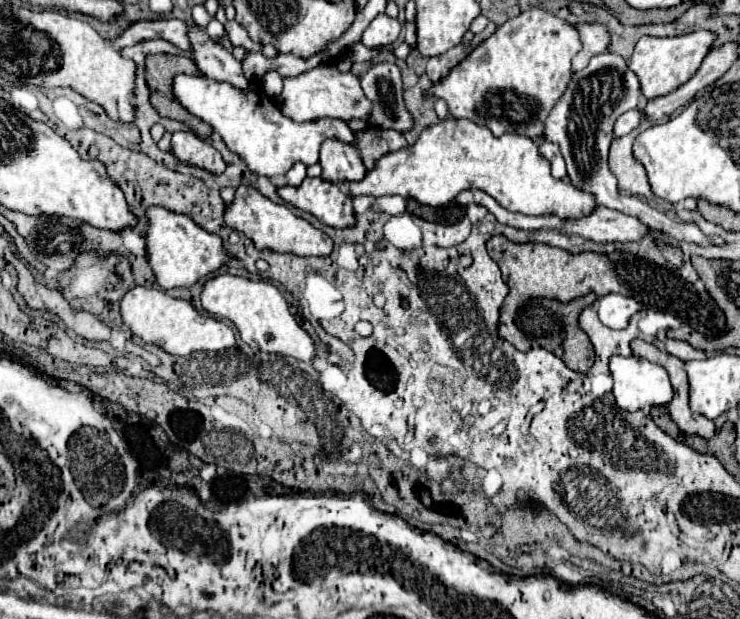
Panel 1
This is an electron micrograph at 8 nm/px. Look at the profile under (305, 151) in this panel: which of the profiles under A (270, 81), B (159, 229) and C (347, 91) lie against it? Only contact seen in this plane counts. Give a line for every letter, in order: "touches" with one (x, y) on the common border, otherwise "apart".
A: touches (266, 93)
B: apart
C: touches (307, 121)

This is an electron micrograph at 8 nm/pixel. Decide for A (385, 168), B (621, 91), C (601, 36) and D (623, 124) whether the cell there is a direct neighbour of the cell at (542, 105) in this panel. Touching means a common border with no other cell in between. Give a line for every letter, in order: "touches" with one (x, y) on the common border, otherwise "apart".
A: touches (490, 130)
B: touches (555, 103)
C: touches (580, 45)
D: apart

